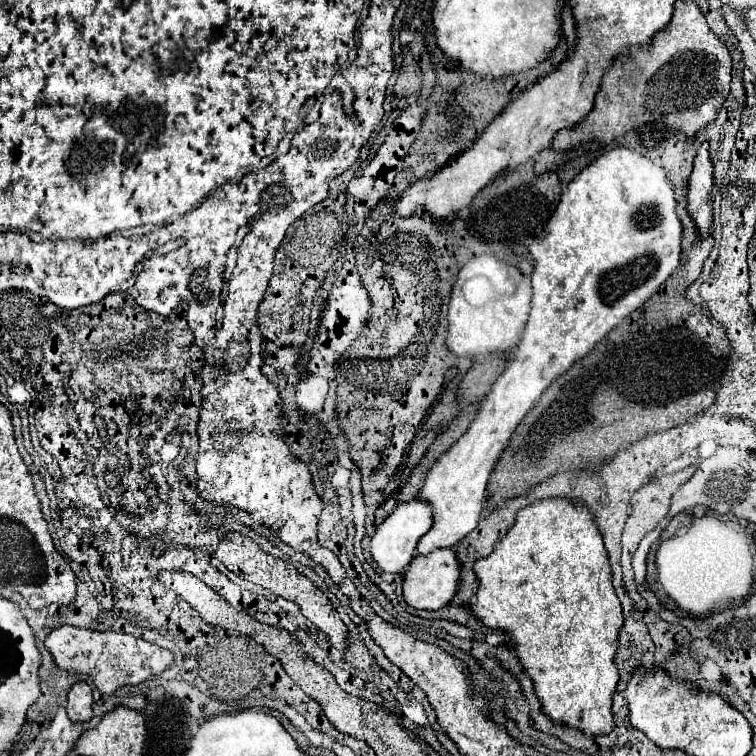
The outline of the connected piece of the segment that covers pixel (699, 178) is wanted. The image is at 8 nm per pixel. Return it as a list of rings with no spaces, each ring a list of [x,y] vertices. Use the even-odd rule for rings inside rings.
[[[702,144],[694,160],[694,170],[688,178],[688,196],[686,210],[696,224],[696,230],[702,238],[710,236],[712,224],[712,174],[714,164],[708,154],[708,144]]]

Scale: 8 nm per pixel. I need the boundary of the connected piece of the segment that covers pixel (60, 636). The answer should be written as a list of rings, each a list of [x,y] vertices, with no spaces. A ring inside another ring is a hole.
[[[62,626],[50,632],[44,640],[46,650],[52,654],[54,662],[62,670],[70,672],[84,672],[92,678],[94,686],[102,694],[112,694],[116,688],[126,684],[140,684],[172,664],[172,652],[150,644],[146,640],[134,638],[130,634],[120,632],[98,632],[90,628],[76,628],[76,626]]]

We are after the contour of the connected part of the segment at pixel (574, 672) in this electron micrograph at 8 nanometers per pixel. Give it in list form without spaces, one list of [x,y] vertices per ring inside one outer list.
[[[536,500],[534,504],[530,504],[530,506],[522,508],[522,512],[518,512],[512,530],[498,542],[494,552],[490,556],[480,558],[480,560],[474,562],[474,572],[476,572],[476,578],[478,578],[478,590],[470,598],[468,608],[476,616],[476,620],[480,620],[484,626],[498,628],[508,636],[506,644],[514,650],[518,662],[528,672],[528,676],[534,684],[534,694],[538,696],[540,708],[548,716],[548,720],[552,720],[554,724],[576,728],[586,736],[610,734],[614,730],[612,694],[614,694],[616,684],[618,684],[618,668],[614,664],[614,656],[618,652],[618,634],[620,634],[620,628],[622,628],[622,606],[620,606],[618,596],[614,594],[606,548],[602,544],[602,536],[600,536],[596,524],[594,524],[590,512],[586,512],[586,508],[582,508],[580,504],[570,504],[570,500]]]

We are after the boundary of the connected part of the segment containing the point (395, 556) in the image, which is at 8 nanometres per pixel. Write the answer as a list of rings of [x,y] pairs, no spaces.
[[[414,498],[410,502],[396,506],[396,510],[376,528],[376,534],[372,536],[372,542],[370,542],[370,554],[376,566],[390,574],[406,574],[406,568],[414,558],[416,544],[430,530],[430,524],[432,524],[432,512],[424,500]]]

